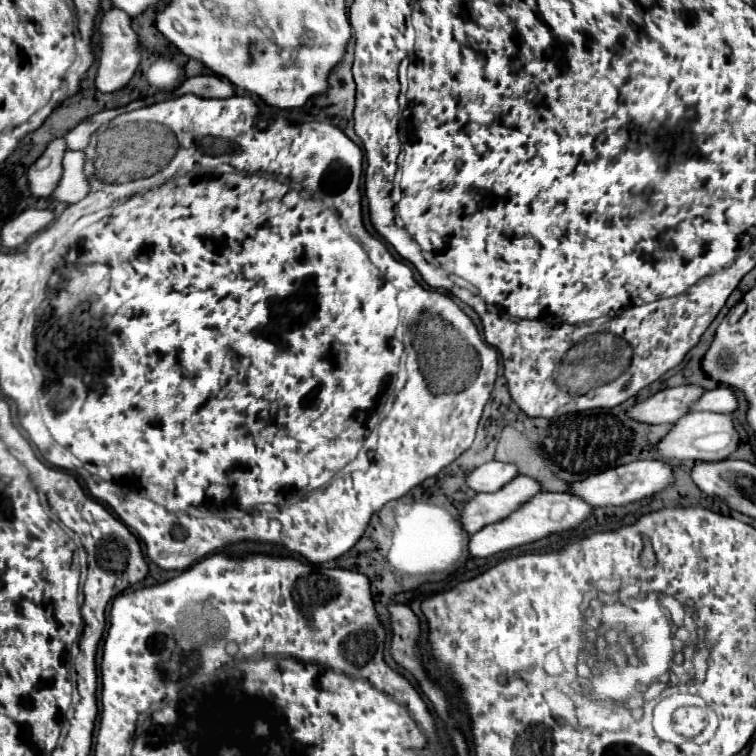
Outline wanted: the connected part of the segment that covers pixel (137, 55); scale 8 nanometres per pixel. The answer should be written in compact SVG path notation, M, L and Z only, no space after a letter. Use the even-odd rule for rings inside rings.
M113 8L109 12L105 12L101 26L99 26L99 34L101 34L101 54L99 54L99 62L97 62L97 76L95 76L95 86L101 92L115 92L121 90L135 74L135 70L141 64L141 38L139 34L133 30L133 18L119 10Z

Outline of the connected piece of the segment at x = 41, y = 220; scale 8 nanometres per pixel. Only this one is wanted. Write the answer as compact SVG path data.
M25 210L17 218L9 220L7 226L1 228L1 238L5 248L21 248L27 240L41 230L45 230L55 220L51 210Z

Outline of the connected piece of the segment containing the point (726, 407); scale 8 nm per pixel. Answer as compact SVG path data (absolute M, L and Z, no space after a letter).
M719 386L703 394L703 398L695 404L695 410L709 410L709 412L735 412L739 408L739 400L729 386Z

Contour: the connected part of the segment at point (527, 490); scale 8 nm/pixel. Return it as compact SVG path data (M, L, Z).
M519 476L515 482L509 482L503 490L495 494L477 494L471 502L465 504L461 512L461 522L469 534L479 532L481 528L505 520L521 504L529 502L535 494L545 492L541 482L531 476Z

